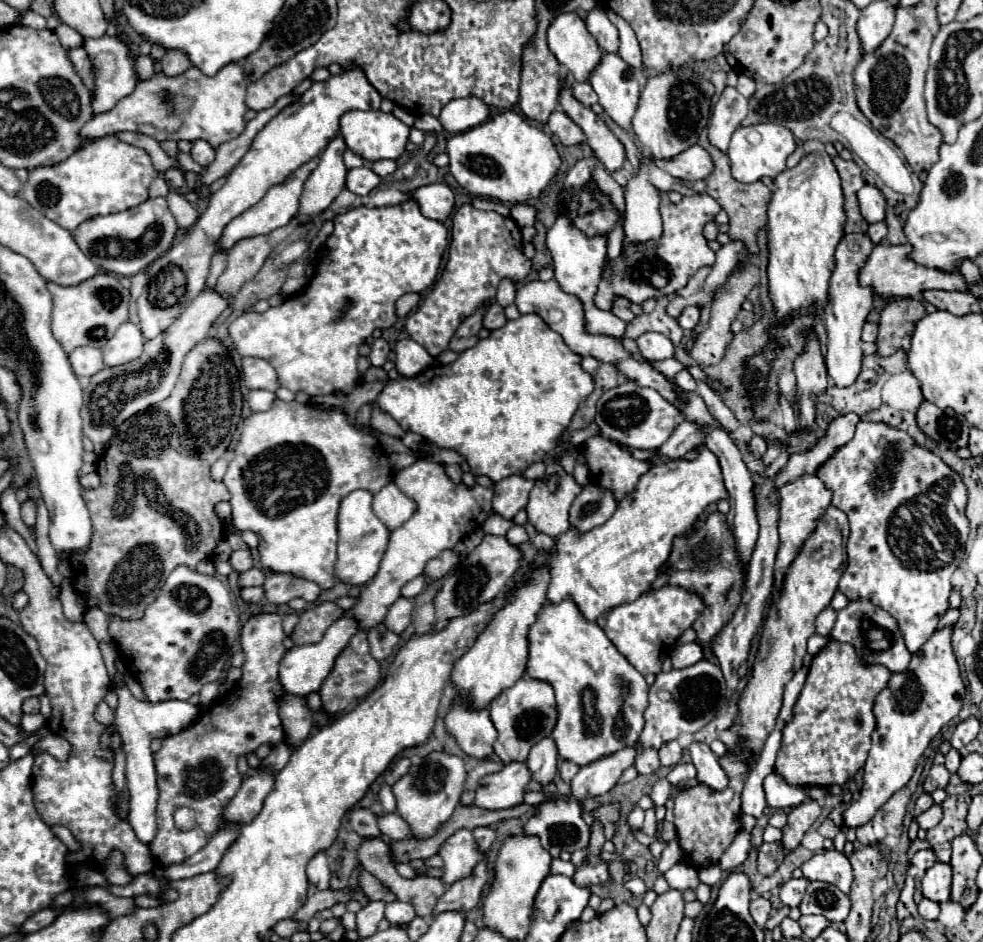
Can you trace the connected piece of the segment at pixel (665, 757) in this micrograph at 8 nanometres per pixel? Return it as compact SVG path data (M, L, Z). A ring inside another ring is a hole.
M677 741L663 745L659 749L659 759L661 759L661 765L669 765L669 767L679 765L681 763L681 745Z

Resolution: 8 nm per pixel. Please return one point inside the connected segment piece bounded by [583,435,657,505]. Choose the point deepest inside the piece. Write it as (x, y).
(614, 466)

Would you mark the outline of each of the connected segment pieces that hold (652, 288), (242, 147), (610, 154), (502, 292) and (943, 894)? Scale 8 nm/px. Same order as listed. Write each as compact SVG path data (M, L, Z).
M661 193L661 217L663 217L663 235L657 241L623 249L621 257L609 263L603 271L599 291L595 295L595 305L599 309L611 309L615 295L623 295L633 303L643 303L649 297L663 297L677 293L687 285L689 277L701 269L715 263L715 253L707 247L703 237L703 227L707 221L713 221L721 211L721 205L707 193L683 197L679 203L671 203L667 193Z
M285 95L281 97L271 109L263 109L257 113L257 117L253 121L247 123L247 127L243 129L243 133L223 145L217 147L217 157L215 161L205 169L205 175L201 175L201 183L203 185L211 185L215 179L223 177L223 175L229 175L231 169L241 161L241 157L247 153L247 149L251 147L251 141L253 137L257 135L257 131L261 131L269 121L271 117L275 117L283 107L287 107L289 103L293 103L295 97L291 95Z
M563 85L561 93L559 93L559 103L563 107L563 111L579 125L583 127L583 133L587 135L587 143L591 145L593 153L599 157L599 161L609 169L609 171L617 171L623 165L625 159L625 149L619 143L619 139L609 131L609 127L605 125L603 119L599 119L591 107L579 105L579 101L575 101L571 87Z
M503 279L499 289L497 289L497 295L495 295L495 301L501 305L501 307L507 307L509 303L513 303L515 299L515 283L511 279Z
M935 863L929 867L921 881L921 893L923 897L937 903L947 901L951 895L951 865Z

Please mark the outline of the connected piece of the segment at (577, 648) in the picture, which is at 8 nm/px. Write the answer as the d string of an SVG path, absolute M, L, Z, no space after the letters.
M565 597L559 605L543 605L535 625L531 625L529 639L529 661L525 673L531 679L547 681L557 699L559 717L551 737L557 743L557 751L563 759L573 761L577 765L587 765L603 755L609 755L625 745L637 743L637 731L643 729L643 711L647 707L647 691L649 685L645 677L615 649L615 645L607 639L605 631L595 621L583 621L583 613L575 609L571 597Z

